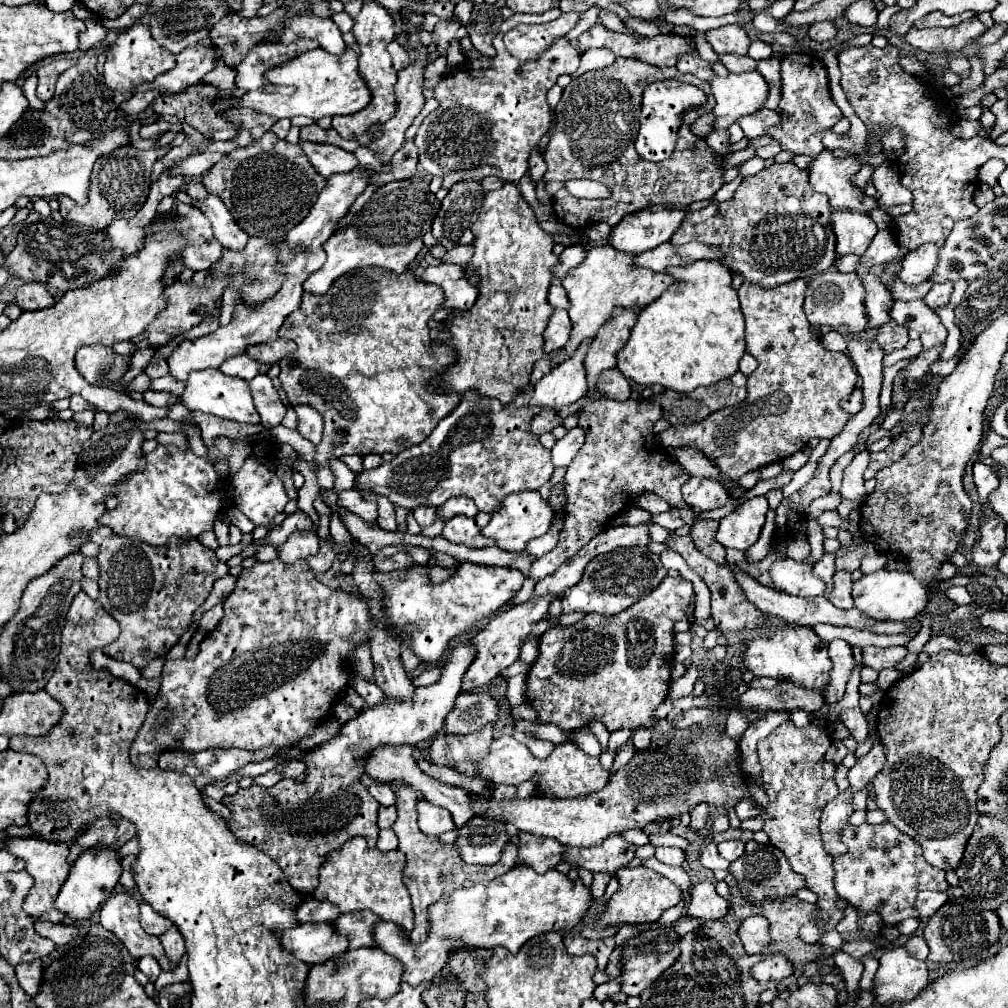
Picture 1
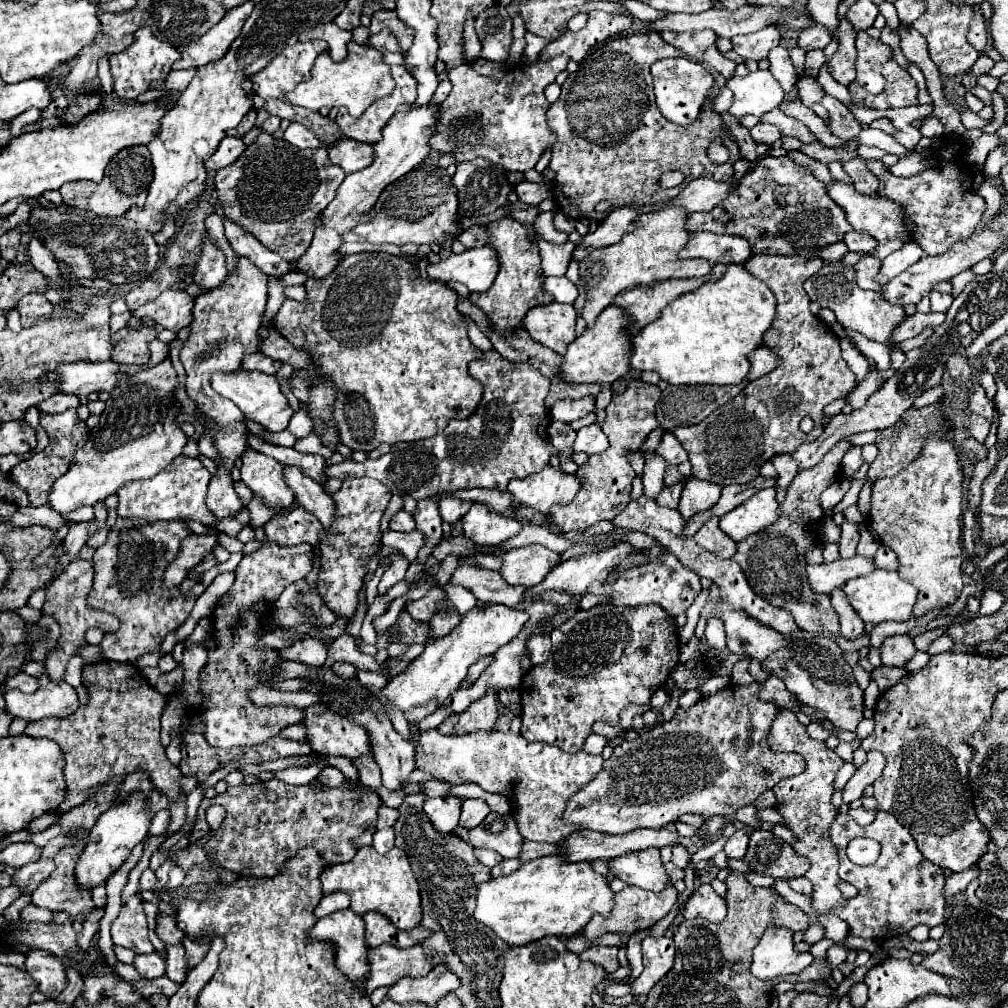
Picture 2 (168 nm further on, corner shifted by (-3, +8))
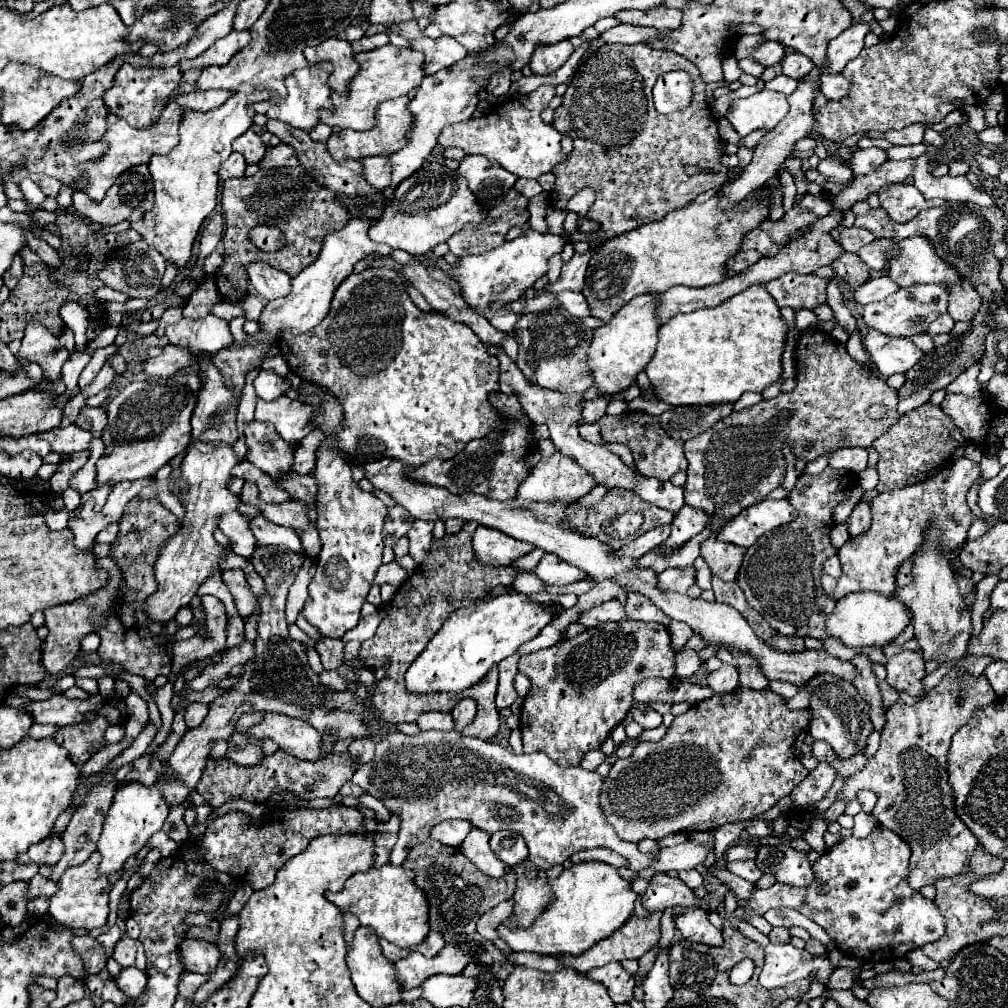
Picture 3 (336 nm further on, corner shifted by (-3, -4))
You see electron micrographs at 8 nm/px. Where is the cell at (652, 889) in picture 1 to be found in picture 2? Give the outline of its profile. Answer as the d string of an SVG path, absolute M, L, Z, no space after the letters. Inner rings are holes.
M669 883L663 891L653 893L647 889L639 889L635 885L627 885L625 889L621 889L619 893L615 893L615 905L607 915L595 915L595 919L591 919L591 923L587 923L587 927L583 929L583 935L587 939L595 939L599 935L603 935L605 931L613 931L613 933L635 933L637 929L647 929L651 925L655 925L659 919L663 919L671 907L677 901L677 889Z

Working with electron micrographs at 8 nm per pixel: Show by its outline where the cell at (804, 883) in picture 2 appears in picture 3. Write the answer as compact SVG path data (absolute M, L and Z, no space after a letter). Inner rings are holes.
M877 827L865 839L857 839L857 837L841 839L835 847L827 849L819 857L819 861L813 865L815 879L809 887L791 887L783 883L775 883L769 889L755 887L751 893L751 899L745 901L745 907L735 909L735 917L741 921L747 921L747 911L755 915L765 915L767 909L789 907L789 909L797 909L805 917L819 923L825 929L825 933L837 943L839 951L849 953L849 957L855 957L861 961L873 961L873 963L907 957L909 951L919 949L925 943L933 943L945 933L945 921L939 909L935 907L935 903L927 901L921 893L913 891L907 883L909 857L911 857L911 851L907 843L903 843L899 835L895 835L891 829L885 829L885 827ZM819 885L823 885L827 891L825 893L819 891Z

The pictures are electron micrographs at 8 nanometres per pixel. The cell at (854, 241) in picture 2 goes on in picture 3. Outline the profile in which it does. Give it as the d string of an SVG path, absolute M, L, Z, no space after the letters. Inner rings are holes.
M877 239L863 247L857 255L873 269L873 271L885 271L887 267L887 251L891 251L891 241Z

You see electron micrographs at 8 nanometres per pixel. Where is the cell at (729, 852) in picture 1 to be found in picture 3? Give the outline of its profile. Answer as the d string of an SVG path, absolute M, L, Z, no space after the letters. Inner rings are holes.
M731 861L727 863L727 869L753 885L763 877L763 871L759 871L759 867L753 861Z

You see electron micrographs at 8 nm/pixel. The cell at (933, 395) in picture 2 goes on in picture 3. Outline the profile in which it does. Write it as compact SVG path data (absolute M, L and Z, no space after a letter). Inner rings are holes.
M985 349L975 357L975 363L971 367L967 367L955 381L947 385L947 393L961 393L967 394L970 397L975 395L981 395L981 383L977 381L977 375L979 375L979 367L981 367L981 361L983 361L983 355L985 355Z

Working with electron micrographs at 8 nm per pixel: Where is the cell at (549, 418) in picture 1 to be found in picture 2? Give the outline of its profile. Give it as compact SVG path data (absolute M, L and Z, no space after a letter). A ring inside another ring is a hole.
M583 397L583 399L571 399L571 401L557 401L551 407L551 419L571 423L571 421L581 419L587 413L591 413L593 407L595 407L595 399L593 397L591 399Z

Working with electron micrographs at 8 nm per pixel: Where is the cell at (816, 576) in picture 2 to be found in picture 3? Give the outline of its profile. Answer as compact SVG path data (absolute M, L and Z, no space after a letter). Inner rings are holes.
M961 457L957 463L945 467L943 471L919 485L879 493L871 503L873 523L869 531L859 535L859 539L847 541L847 557L841 557L839 553L843 575L831 597L841 599L855 591L875 591L887 597L895 597L895 575L901 563L911 559L911 555L915 555L915 551L923 547L925 531L927 527L931 527L931 523L935 523L935 527L943 531L943 547L947 547L947 551L957 549L967 539L971 523L977 519L965 503L965 493L977 477L979 465L969 461L967 457Z

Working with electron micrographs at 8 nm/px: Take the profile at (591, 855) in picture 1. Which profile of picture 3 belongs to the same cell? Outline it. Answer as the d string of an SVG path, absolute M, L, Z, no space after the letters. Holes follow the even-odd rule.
M657 873L651 879L651 885L647 887L647 891L641 897L643 907L647 911L665 911L665 909L675 909L675 907L699 907L703 911L709 911L705 899L695 897L695 893L681 883L681 879L669 877L665 873Z

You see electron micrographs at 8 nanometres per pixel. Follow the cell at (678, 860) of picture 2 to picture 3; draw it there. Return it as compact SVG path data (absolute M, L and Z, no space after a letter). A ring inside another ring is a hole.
M691 869L691 871L681 871L681 873L679 873L679 879L681 879L687 887L691 887L691 889L697 889L697 887L703 885L703 877L701 877L701 873L695 871L695 869Z

